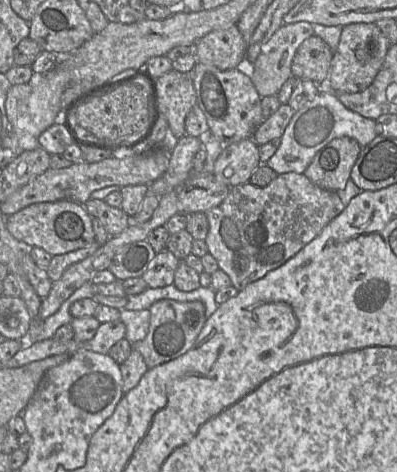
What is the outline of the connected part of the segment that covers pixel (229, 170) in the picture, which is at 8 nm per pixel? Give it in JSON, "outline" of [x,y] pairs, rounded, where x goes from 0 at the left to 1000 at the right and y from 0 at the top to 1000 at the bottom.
{"outline":[[[620,292],[567,307],[539,347],[539,371],[577,396],[627,388],[635,367],[655,350],[652,307]]]}

